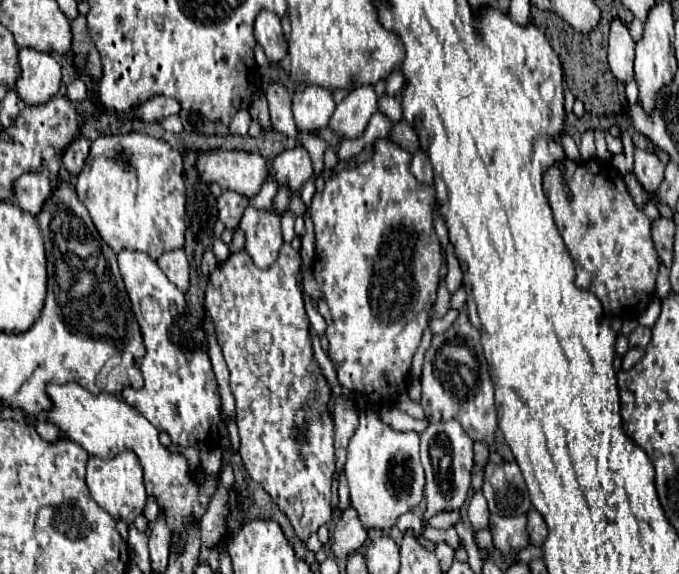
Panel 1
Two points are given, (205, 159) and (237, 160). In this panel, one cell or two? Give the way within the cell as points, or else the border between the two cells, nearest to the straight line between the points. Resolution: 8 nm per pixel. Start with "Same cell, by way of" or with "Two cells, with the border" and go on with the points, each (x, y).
Same cell, by way of (221, 157)

